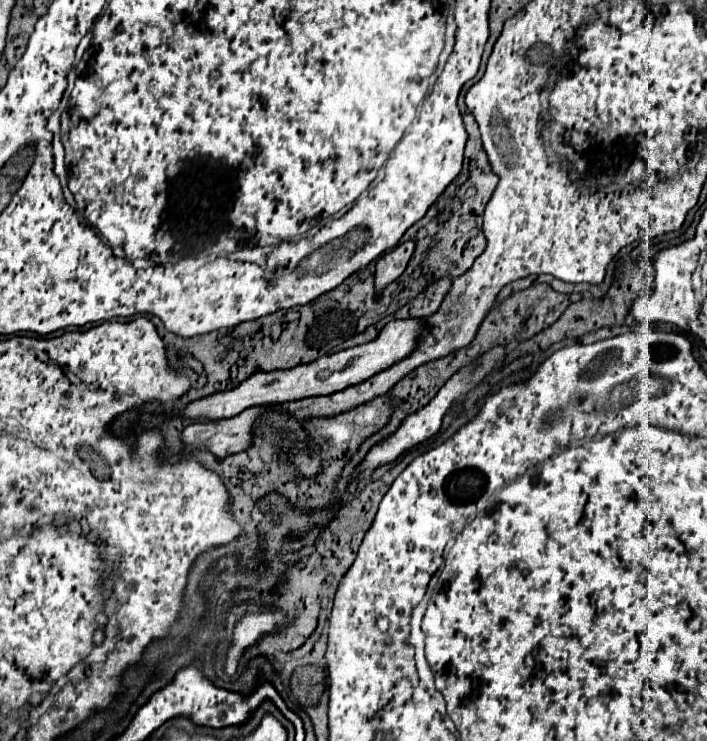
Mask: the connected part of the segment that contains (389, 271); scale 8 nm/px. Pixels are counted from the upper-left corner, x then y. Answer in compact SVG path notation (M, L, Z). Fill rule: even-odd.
M407 240L407 242L397 244L393 250L389 250L387 254L383 254L379 258L377 270L375 270L375 288L377 288L377 292L381 292L387 284L397 280L405 272L407 262L413 256L413 250L415 250L415 242Z

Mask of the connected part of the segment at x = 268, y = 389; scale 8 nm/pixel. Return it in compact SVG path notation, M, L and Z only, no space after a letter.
M419 318L393 320L393 322L385 324L385 328L379 332L379 336L373 342L321 356L319 360L315 360L311 364L303 364L303 366L297 366L291 370L257 372L233 390L213 394L211 398L203 398L199 402L191 402L189 406L183 408L183 414L189 418L209 416L213 420L221 420L221 418L233 418L251 406L283 404L283 402L291 402L291 400L301 400L301 398L309 398L309 396L325 396L331 392L345 390L349 386L355 386L355 384L371 378L379 370L385 370L387 366L391 366L391 362L399 362L399 358L405 358L407 352L411 354L411 346L415 346L415 330L419 330L419 326L415 326L415 322L419 322Z

